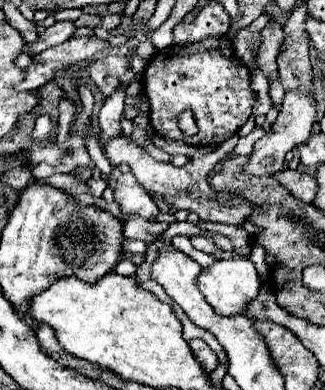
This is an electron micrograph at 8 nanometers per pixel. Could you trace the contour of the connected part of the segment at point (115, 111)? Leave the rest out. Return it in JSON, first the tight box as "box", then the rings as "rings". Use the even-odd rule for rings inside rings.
{"box":[99,70,134,147],"rings":[[[127,70],[123,76],[121,88],[117,88],[110,97],[106,98],[99,114],[101,147],[105,147],[106,140],[121,133],[120,120],[124,110],[124,100],[128,84],[134,80],[133,70]]]}

